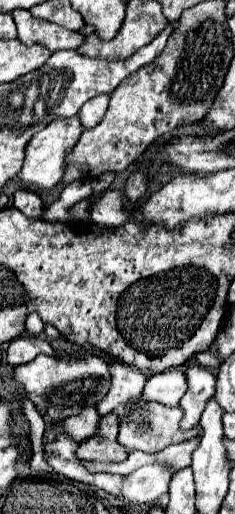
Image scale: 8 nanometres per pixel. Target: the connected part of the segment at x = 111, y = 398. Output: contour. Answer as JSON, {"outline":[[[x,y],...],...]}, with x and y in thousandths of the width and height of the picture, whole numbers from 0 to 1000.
{"outline":[[[477,706],[477,753],[451,776],[417,788],[417,800],[434,800],[434,807],[460,807],[494,792],[536,788],[553,776],[579,776],[604,765],[613,745],[621,730],[596,718],[528,706]]]}

